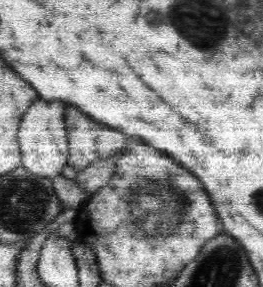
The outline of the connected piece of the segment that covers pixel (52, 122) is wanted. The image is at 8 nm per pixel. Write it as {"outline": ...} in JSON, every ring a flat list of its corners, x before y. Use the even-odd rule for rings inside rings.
{"outline":[[37,100,27,112,25,120,21,122,20,153,22,167,33,177,55,179,68,164,68,134,64,119,66,110,63,102,43,102]]}

